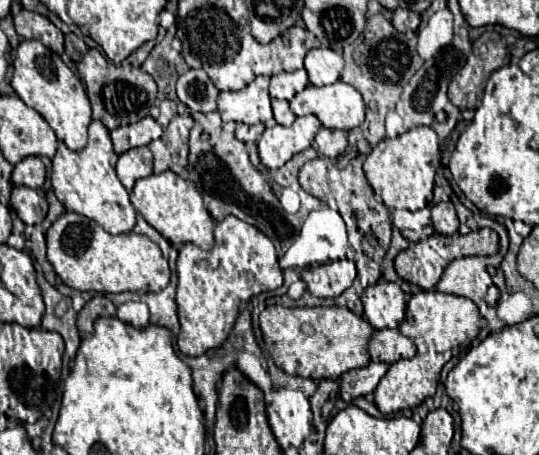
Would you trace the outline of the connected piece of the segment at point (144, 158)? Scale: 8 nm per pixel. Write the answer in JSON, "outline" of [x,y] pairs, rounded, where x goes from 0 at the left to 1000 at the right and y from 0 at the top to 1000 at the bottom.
{"outline":[[[252,323],[223,341],[215,358],[215,380],[226,407],[241,420],[249,402],[263,389],[282,385],[282,336],[275,323]]]}

